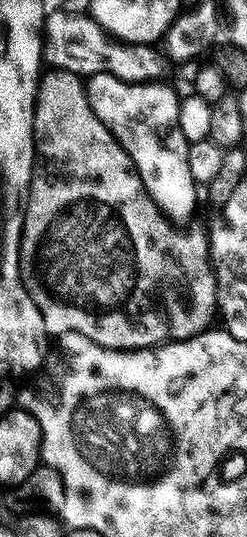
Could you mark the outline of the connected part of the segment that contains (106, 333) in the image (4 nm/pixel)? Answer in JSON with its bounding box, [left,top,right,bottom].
[20,68,217,349]

